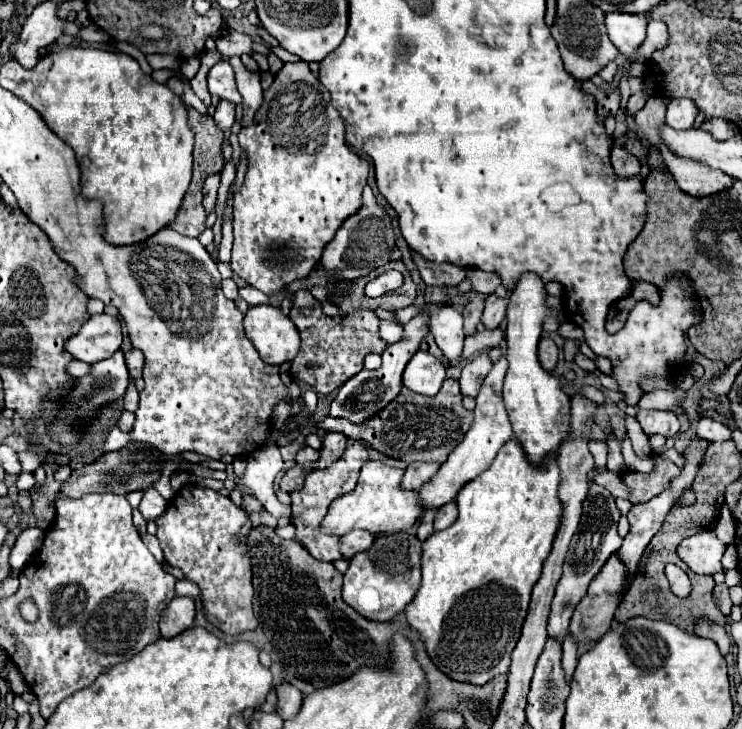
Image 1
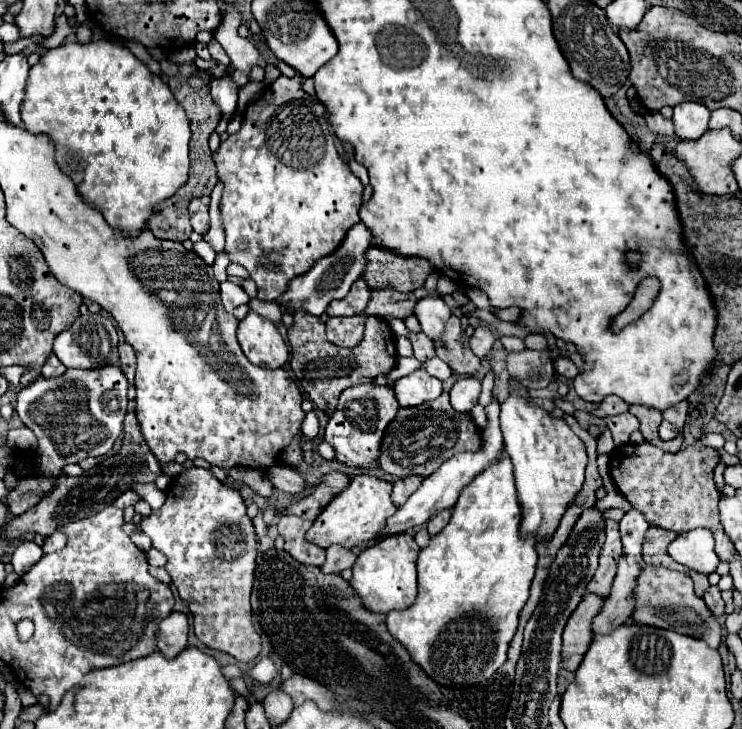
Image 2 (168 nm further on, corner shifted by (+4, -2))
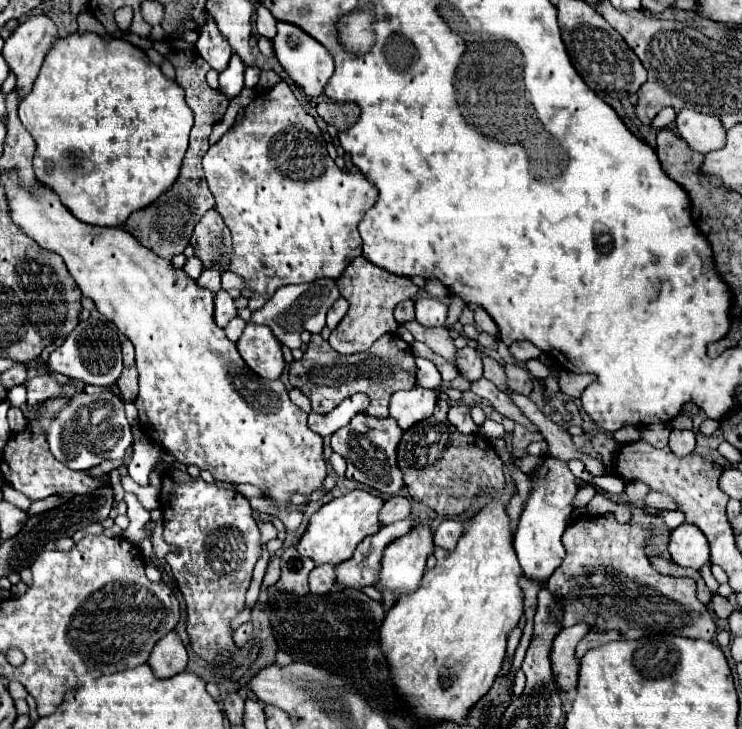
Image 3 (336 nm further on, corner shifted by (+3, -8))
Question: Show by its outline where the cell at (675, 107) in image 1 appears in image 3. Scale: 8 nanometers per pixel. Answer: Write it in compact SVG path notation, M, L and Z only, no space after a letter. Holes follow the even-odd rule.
M683 108L675 118L679 136L695 150L695 152L713 152L725 144L725 130L715 116L699 114L695 110Z

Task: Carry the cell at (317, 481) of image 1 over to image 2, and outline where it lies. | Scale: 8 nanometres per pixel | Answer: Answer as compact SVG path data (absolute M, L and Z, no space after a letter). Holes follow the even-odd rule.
M282 516L278 520L278 532L284 538L284 550L300 564L304 566L322 566L324 550L306 542L304 534L312 522L302 520L298 516Z

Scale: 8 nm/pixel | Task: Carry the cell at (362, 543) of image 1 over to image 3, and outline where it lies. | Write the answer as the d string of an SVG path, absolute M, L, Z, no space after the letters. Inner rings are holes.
M321 564L311 570L309 574L309 588L315 594L327 594L337 582L335 566L333 564Z

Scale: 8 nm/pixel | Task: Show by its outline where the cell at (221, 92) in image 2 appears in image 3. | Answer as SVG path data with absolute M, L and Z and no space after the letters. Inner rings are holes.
M233 54L229 66L219 74L219 92L223 92L229 100L237 98L243 88L243 70L243 62L239 60L239 56Z

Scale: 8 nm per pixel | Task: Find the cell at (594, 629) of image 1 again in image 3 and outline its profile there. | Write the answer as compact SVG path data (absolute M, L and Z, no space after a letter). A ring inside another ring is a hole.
M579 622L571 628L563 628L559 636L553 640L551 648L551 662L553 662L553 672L555 680L561 690L571 692L577 688L577 674L579 674L579 660L575 656L575 646L577 642L589 632L587 624Z

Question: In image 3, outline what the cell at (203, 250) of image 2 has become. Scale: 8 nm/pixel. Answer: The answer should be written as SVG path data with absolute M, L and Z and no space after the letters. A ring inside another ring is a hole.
M191 256L191 258L185 262L183 270L189 274L189 278L197 280L197 278L201 276L201 272L203 272L203 264L201 264L201 260L199 260L197 256Z

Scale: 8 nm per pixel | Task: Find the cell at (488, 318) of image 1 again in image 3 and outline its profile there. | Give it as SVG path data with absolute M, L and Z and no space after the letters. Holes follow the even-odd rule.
M461 348L457 352L457 364L459 364L459 372L463 378L467 380L477 380L483 376L483 360L477 348Z

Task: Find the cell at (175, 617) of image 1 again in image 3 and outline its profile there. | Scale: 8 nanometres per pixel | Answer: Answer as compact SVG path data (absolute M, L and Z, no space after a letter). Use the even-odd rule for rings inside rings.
M169 632L167 636L163 636L163 640L159 640L159 644L155 644L147 664L157 678L169 678L185 670L187 650L177 632Z

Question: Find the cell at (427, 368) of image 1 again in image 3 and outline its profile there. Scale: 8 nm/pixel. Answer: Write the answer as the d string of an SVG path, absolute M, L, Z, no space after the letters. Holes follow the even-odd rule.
M415 386L411 390L399 390L391 396L389 416L397 420L401 430L407 430L415 422L421 422L433 414L437 404L437 392Z

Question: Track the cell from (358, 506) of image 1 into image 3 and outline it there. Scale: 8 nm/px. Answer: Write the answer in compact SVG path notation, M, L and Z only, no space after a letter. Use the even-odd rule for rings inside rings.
M351 490L345 496L333 498L331 502L323 504L319 512L315 512L311 516L311 522L305 530L305 534L299 540L299 554L311 558L317 566L319 564L341 564L347 558L353 556L357 544L365 538L371 536L375 532L379 532L381 528L381 520L379 520L379 510L383 506L383 498L373 496L365 490Z

